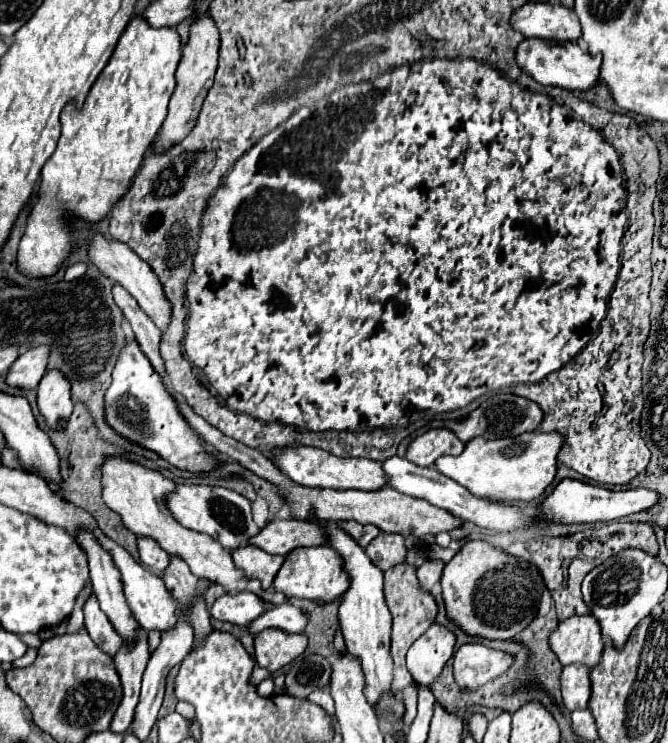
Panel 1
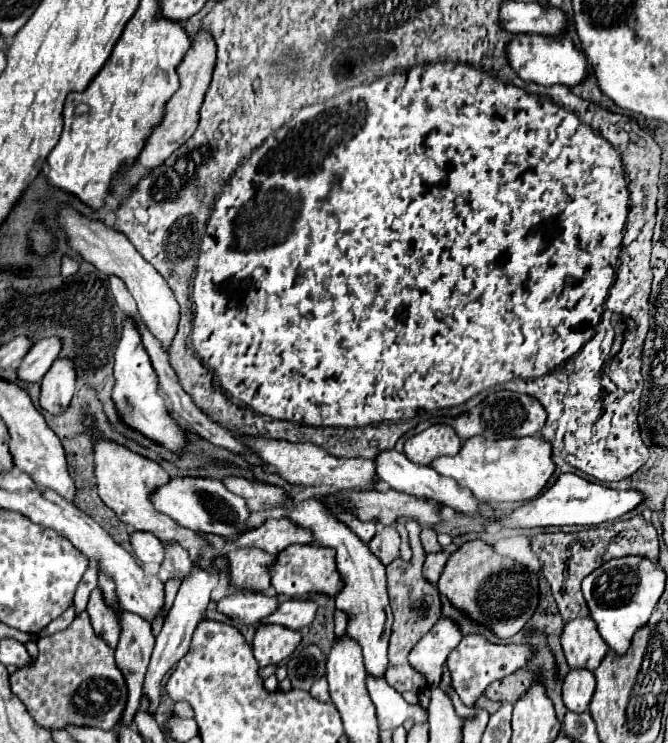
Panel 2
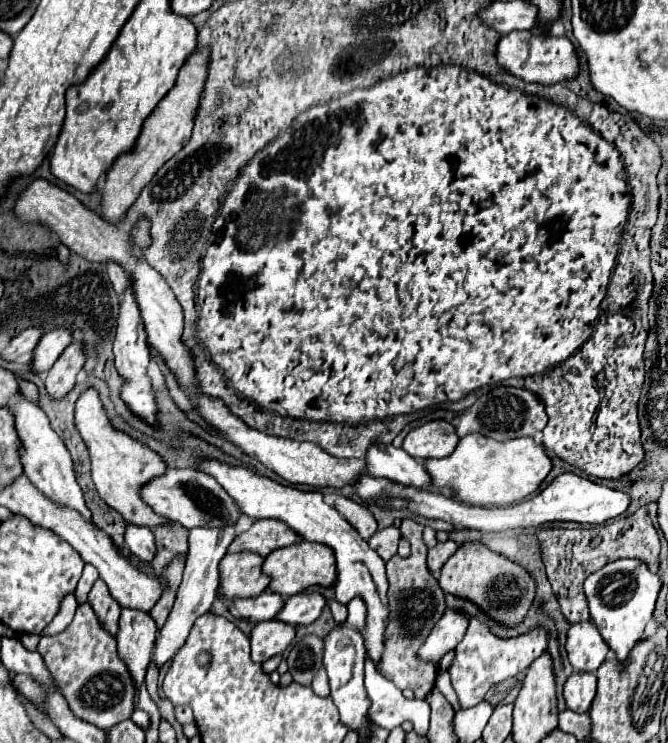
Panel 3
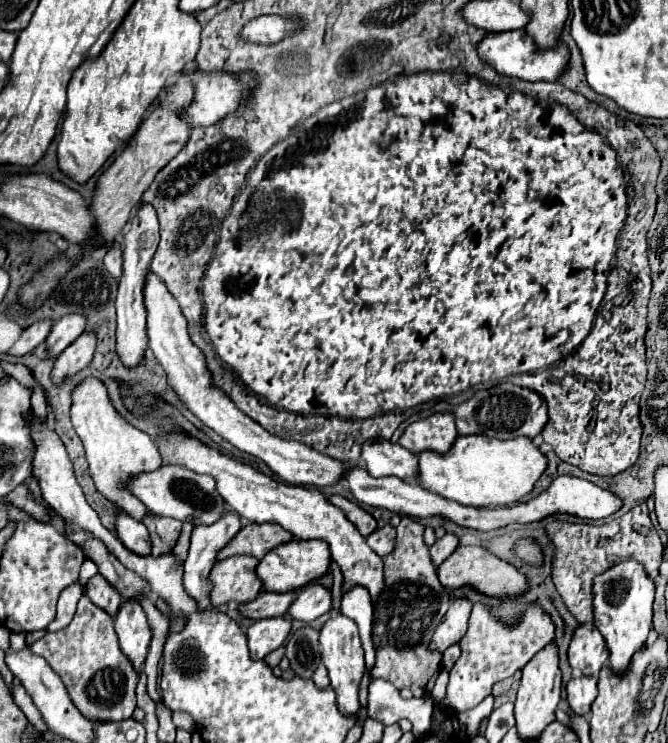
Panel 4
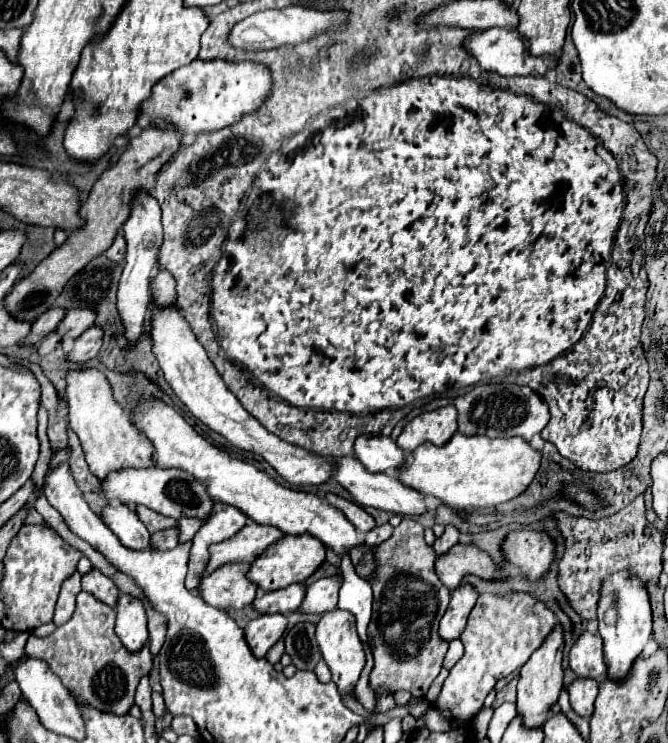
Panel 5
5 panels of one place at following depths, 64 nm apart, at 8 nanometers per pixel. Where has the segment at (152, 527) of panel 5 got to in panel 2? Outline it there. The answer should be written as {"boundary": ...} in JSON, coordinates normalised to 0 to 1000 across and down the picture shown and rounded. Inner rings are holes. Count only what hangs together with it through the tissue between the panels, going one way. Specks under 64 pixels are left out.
{"boundary":[[[266,732],[249,735],[249,751],[246,751],[246,759],[240,762],[237,778],[243,783],[251,783],[257,778],[266,778],[272,783],[275,778],[284,775],[284,767],[287,767],[287,756],[281,754],[281,746],[275,743],[275,738],[269,738]]]}

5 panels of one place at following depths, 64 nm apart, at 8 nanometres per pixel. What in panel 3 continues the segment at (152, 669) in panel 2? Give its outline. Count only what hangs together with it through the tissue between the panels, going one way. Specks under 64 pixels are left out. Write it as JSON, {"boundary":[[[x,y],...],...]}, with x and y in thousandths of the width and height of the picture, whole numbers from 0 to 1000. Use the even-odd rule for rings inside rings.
{"boundary":[[[350,708],[347,711],[287,711],[281,719],[281,754],[278,754],[278,764],[275,764],[275,781],[266,791],[263,799],[263,810],[260,818],[251,826],[251,834],[246,840],[246,845],[237,851],[234,859],[234,875],[231,875],[231,894],[240,902],[246,894],[251,894],[260,880],[278,867],[278,859],[287,848],[287,840],[293,837],[296,829],[308,826],[314,813],[323,805],[323,794],[326,794],[326,759],[335,751],[344,729],[350,727]]]}

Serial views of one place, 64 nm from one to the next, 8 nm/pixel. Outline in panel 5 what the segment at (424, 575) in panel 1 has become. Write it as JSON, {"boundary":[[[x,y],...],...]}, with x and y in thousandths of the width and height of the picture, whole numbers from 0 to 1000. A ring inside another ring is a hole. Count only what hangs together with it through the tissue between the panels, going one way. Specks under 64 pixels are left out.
{"boundary":[[[668,708],[668,713],[665,713],[665,719],[659,721],[659,724],[653,724],[653,729],[647,732],[647,738],[650,738],[650,743],[653,743],[653,748],[662,748],[662,746],[668,746],[680,732],[686,732],[686,713],[680,711],[680,708]]]}

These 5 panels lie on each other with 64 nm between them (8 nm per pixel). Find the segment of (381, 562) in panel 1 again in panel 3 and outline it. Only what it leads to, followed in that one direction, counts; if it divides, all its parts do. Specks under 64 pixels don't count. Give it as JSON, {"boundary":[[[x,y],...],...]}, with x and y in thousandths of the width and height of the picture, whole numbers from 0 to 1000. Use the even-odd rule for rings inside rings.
{"boundary":[[[581,708],[575,713],[566,713],[554,727],[554,738],[566,743],[572,754],[584,754],[593,740],[596,740],[596,727],[599,727],[599,713],[593,708]]]}

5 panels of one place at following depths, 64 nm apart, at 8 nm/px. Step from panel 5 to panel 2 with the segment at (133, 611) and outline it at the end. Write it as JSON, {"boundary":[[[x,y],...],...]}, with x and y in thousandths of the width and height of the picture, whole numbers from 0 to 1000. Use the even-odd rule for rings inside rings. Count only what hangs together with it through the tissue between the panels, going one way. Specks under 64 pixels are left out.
{"boundary":[[[183,824],[183,851],[174,872],[174,894],[186,907],[192,923],[192,942],[183,958],[177,977],[192,977],[207,958],[213,942],[213,918],[216,904],[222,899],[222,883],[231,872],[228,845],[210,829],[198,829],[198,824]]]}

